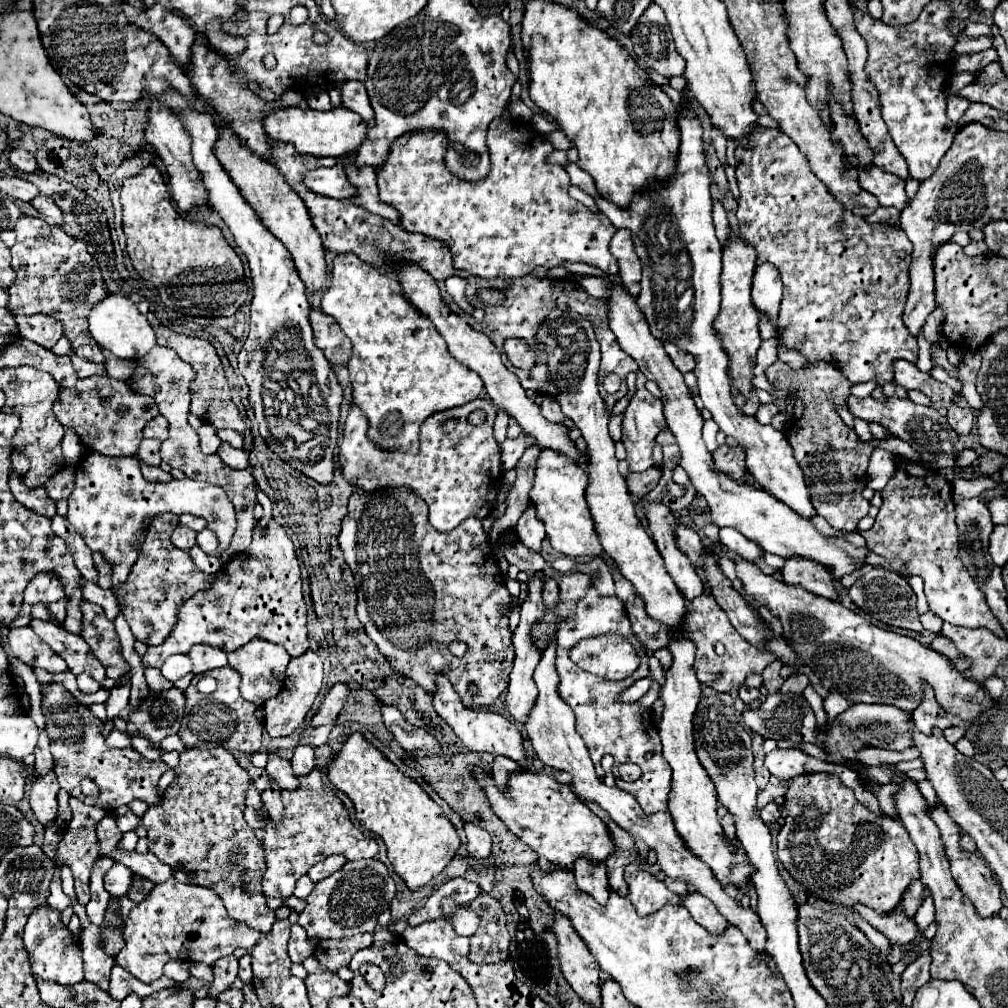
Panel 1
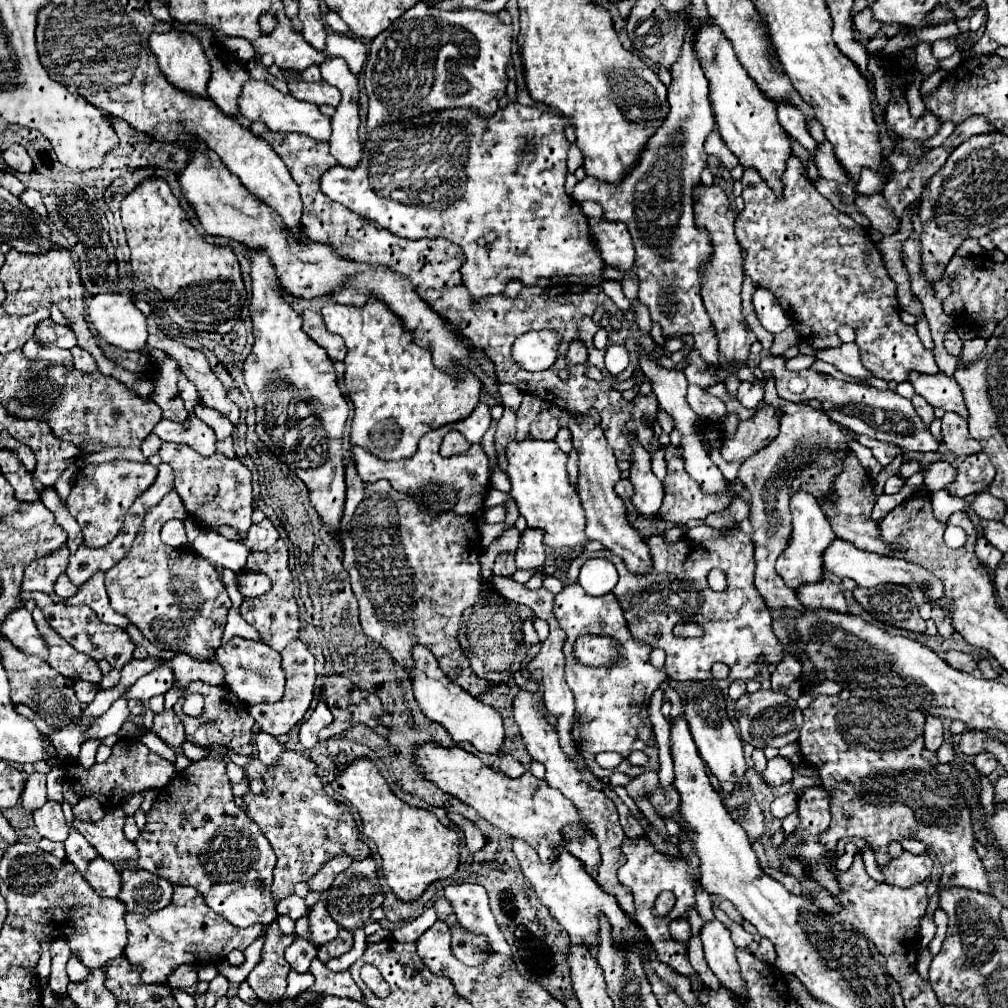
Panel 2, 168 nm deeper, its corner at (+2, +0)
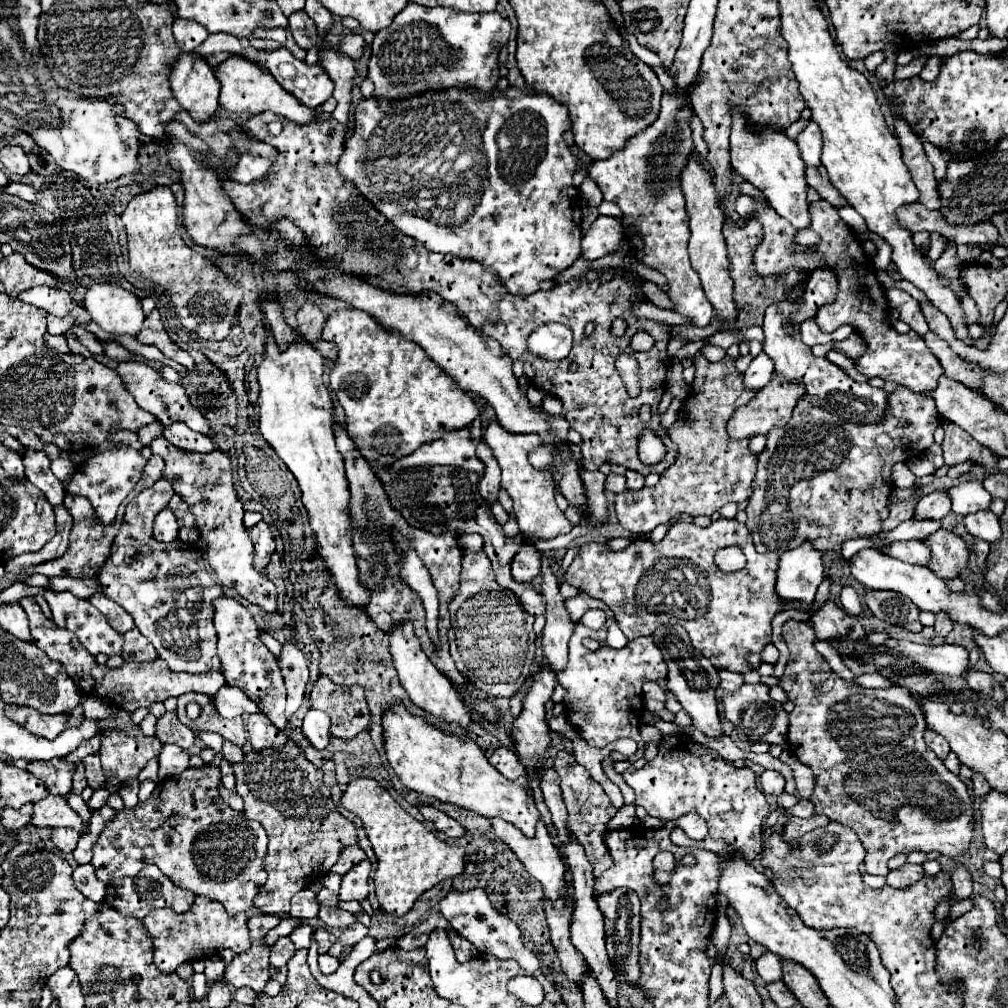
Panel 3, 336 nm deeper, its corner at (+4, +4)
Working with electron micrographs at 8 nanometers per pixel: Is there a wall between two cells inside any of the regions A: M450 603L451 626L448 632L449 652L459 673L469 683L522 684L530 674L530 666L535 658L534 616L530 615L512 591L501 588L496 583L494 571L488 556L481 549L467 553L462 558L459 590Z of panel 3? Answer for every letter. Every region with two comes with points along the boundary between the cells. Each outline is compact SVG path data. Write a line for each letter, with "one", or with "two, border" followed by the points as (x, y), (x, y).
A: one

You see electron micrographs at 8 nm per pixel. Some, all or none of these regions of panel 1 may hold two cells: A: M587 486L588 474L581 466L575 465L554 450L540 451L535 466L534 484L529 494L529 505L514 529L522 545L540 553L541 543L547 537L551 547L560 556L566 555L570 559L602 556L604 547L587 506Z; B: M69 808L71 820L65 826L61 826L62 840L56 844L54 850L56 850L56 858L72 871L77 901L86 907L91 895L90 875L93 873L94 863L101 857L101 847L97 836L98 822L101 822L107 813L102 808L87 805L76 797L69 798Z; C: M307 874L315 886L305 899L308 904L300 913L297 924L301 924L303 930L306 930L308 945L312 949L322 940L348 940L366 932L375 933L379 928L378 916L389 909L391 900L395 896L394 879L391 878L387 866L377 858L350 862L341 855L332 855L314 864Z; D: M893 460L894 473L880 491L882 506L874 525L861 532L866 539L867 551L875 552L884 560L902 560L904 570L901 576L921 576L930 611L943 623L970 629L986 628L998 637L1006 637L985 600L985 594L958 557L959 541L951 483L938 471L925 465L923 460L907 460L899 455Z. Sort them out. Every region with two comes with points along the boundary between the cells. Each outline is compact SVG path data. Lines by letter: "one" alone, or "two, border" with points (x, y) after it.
A: two, border (529, 503), (535, 508), (535, 514), (544, 525), (546, 536)
B: one
C: two, border (347, 861), (329, 875), (314, 882)
D: one

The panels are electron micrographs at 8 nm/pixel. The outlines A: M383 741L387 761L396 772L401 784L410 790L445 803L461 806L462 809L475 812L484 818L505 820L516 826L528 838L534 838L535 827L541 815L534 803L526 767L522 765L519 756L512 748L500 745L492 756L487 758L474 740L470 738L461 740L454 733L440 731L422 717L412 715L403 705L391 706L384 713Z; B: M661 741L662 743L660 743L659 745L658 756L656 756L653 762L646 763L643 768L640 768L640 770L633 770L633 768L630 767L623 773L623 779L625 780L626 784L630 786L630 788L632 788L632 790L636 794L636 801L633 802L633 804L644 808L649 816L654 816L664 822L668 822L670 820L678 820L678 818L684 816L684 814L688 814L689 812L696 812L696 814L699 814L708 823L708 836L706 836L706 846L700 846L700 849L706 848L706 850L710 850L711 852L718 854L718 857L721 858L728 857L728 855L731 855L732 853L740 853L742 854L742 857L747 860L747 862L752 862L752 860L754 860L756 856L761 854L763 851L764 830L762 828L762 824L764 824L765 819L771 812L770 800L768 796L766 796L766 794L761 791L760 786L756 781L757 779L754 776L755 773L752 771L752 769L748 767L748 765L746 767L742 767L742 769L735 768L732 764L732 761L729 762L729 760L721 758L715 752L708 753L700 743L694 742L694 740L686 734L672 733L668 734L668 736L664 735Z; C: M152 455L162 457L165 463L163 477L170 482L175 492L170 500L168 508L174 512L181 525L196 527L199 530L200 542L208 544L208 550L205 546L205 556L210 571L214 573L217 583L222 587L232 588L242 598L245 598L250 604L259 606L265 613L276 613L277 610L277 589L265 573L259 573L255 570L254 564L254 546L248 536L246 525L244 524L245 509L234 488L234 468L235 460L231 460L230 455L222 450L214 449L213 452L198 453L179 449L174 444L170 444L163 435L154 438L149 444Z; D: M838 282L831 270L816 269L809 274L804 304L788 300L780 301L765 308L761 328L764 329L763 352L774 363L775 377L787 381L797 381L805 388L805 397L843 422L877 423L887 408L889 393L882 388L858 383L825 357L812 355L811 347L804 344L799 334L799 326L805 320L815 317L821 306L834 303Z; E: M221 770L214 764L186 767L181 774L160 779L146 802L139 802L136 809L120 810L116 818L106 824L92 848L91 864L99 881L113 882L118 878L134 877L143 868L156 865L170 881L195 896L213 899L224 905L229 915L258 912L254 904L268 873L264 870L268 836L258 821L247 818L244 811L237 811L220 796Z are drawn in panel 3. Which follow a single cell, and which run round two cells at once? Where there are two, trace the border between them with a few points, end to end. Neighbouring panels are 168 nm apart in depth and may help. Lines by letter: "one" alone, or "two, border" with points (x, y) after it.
A: two, border (488, 758), (487, 761), (493, 767), (510, 779), (515, 779), (521, 775), (527, 776)
B: one
C: two, border (175, 495), (188, 507), (195, 526)
D: one
E: one

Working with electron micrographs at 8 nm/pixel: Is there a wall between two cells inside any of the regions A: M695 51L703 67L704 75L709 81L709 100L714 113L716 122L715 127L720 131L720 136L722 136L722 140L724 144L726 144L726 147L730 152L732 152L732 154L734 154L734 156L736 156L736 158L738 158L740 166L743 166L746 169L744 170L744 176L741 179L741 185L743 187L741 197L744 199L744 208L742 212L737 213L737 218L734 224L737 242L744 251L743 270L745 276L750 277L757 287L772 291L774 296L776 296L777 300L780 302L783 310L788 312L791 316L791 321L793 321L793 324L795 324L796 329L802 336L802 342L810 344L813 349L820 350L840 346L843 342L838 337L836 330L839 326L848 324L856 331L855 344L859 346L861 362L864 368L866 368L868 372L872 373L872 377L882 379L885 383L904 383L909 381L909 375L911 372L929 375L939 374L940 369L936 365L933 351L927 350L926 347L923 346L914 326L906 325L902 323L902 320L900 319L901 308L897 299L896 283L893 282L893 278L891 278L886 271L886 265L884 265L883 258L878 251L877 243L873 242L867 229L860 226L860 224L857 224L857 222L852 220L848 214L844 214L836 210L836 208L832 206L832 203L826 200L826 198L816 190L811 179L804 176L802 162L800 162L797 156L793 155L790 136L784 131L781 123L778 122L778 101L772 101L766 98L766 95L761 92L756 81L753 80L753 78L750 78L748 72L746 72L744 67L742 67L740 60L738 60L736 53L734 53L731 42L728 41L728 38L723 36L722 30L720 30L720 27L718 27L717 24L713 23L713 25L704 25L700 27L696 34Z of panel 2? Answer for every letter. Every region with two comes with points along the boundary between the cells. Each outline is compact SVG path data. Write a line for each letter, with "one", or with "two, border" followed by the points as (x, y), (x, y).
A: two, border (792, 154), (782, 174), (783, 189), (779, 195), (773, 193), (752, 168), (746, 169)

